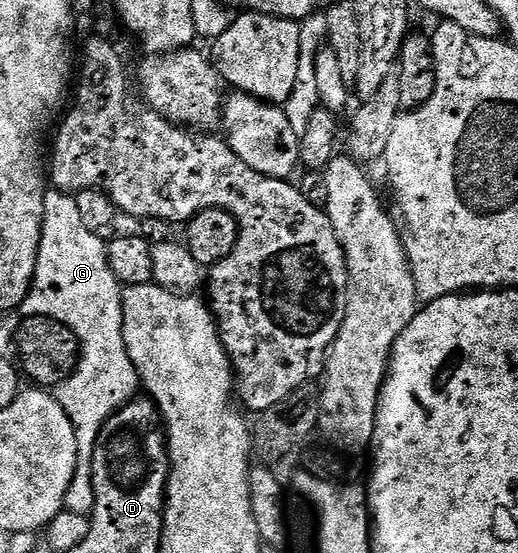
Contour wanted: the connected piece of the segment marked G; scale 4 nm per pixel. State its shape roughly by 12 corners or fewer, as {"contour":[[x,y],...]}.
{"contour":[[45,220],[25,316],[84,331],[58,398],[90,439],[132,401],[123,286],[98,236]]}

